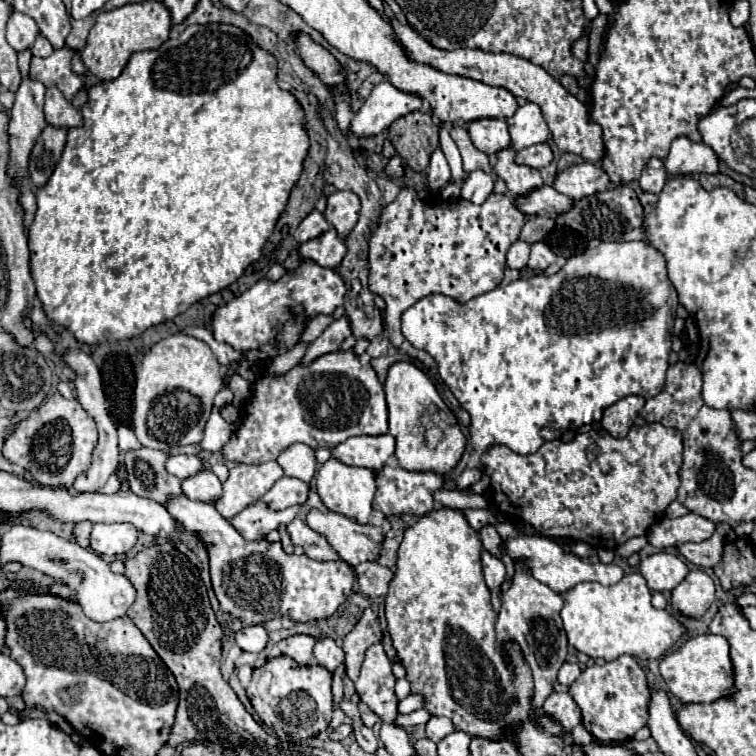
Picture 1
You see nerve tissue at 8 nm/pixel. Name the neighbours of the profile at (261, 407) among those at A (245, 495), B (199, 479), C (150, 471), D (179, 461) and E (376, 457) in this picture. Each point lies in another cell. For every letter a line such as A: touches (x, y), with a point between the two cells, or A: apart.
A: touches (256, 464)
B: apart
C: apart
D: apart
E: touches (359, 435)

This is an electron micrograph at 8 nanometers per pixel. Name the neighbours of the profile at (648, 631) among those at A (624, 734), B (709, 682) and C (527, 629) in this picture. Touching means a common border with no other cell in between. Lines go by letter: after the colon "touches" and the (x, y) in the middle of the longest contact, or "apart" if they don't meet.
A: touches (624, 654)
B: touches (665, 653)
C: touches (562, 622)

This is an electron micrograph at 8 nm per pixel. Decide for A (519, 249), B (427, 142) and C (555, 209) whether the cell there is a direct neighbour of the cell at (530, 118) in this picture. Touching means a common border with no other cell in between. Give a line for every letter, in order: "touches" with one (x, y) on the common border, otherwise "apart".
A: apart
B: apart
C: apart

